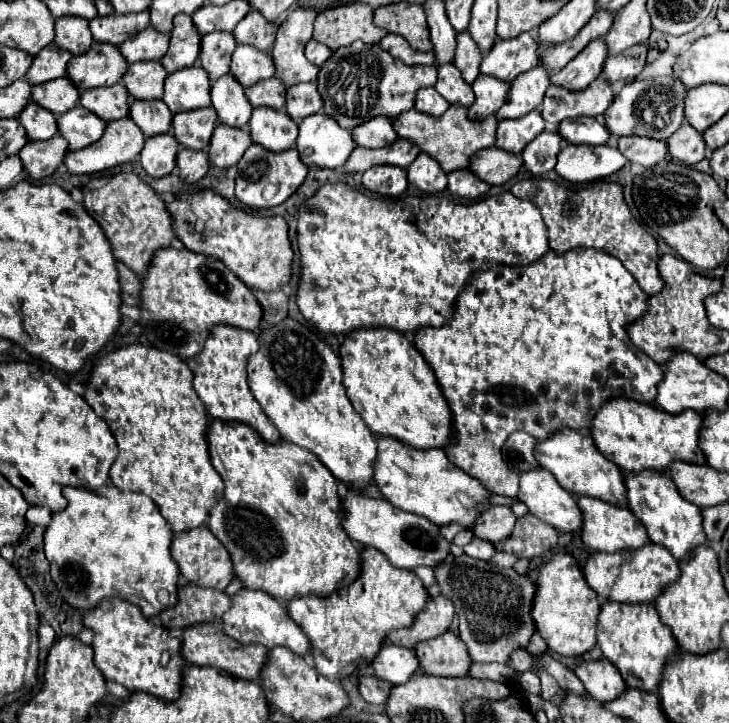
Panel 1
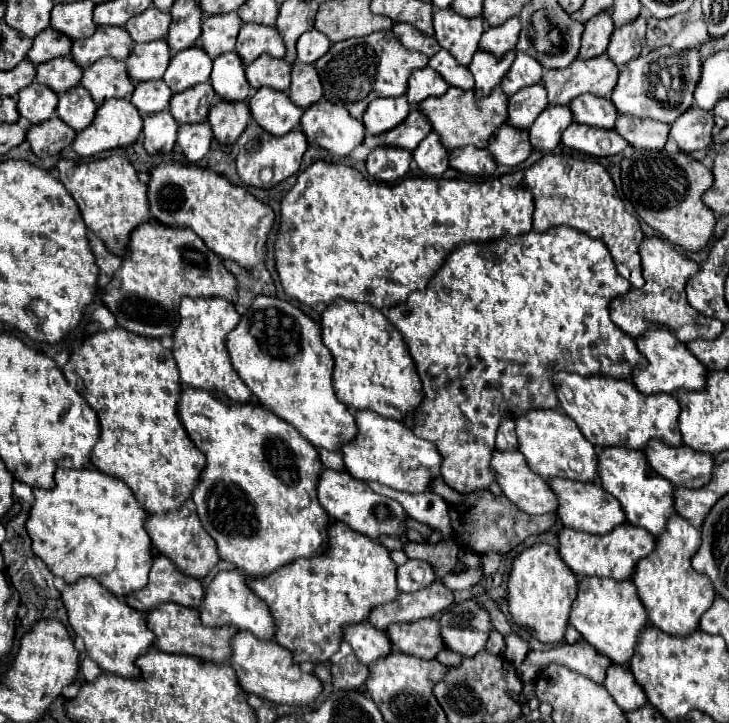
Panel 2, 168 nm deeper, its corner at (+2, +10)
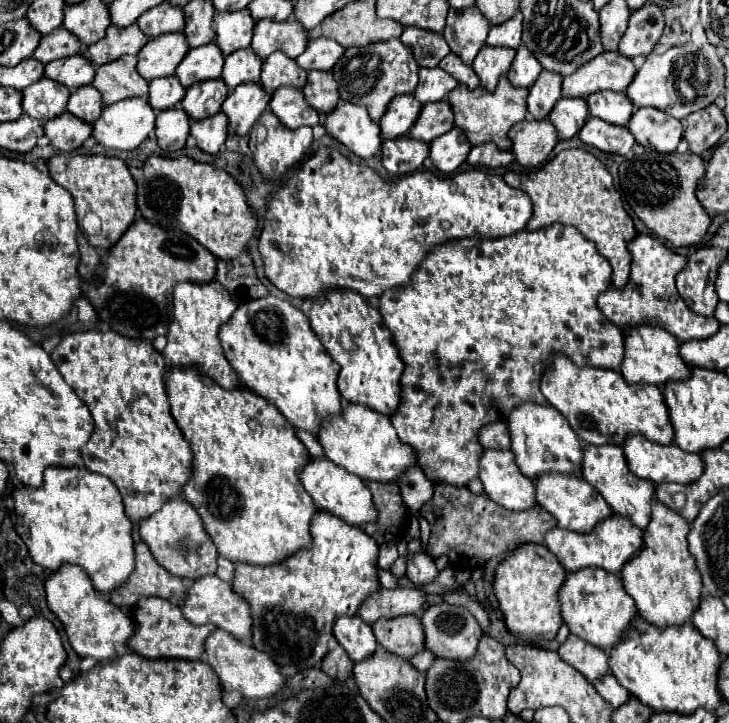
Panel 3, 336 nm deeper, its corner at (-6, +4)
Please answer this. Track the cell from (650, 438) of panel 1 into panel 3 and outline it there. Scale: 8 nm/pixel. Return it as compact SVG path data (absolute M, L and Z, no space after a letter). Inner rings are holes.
M553 355L541 377L541 393L577 433L581 443L623 443L627 435L643 435L649 441L673 443L673 427L659 387L631 385L621 373L599 367L577 367L567 355Z

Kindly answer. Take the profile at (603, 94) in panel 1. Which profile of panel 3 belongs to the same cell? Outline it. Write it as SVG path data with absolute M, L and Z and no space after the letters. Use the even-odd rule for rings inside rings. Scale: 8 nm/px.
M603 51L579 71L563 79L563 97L587 97L595 91L625 91L635 77L635 65L619 51Z

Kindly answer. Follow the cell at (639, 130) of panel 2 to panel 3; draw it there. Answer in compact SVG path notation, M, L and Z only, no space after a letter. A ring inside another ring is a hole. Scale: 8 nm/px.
M655 107L635 109L627 127L637 143L659 153L673 153L683 137L681 121Z

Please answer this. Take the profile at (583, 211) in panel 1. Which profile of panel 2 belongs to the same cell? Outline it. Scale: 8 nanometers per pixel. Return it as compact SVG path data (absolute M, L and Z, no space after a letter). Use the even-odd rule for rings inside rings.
M547 153L525 171L525 187L533 193L535 199L535 231L545 233L551 227L567 225L587 233L593 239L601 239L609 247L619 275L629 279L633 287L645 285L639 255L639 245L645 239L641 223L637 217L625 211L625 205L617 195L613 179L601 163L589 159L571 159L569 155Z

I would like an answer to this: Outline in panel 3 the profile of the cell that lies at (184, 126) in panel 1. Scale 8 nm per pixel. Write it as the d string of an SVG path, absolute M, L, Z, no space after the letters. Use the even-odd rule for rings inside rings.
M207 79L187 87L181 107L189 113L191 119L203 119L219 113L227 95L229 89L223 85L223 79Z

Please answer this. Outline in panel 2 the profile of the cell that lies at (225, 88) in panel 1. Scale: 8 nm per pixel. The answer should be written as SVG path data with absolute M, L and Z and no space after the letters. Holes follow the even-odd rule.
M235 51L223 53L223 57L217 57L213 61L211 83L219 99L229 101L229 103L245 101L251 91L245 79L243 63L239 61L239 55Z

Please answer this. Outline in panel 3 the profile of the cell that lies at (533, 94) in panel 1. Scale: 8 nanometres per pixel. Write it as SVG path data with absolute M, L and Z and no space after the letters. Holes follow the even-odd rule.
M519 45L507 77L515 87L531 87L541 71L543 71L543 67L533 57L533 53L525 45Z

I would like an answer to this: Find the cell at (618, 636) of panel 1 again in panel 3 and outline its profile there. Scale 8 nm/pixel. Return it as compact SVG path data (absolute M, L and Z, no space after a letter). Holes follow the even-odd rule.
M583 567L575 573L567 573L557 595L561 605L561 617L569 631L605 651L609 651L609 647L619 641L619 635L623 635L631 619L637 615L633 599L623 591L621 579L601 567Z

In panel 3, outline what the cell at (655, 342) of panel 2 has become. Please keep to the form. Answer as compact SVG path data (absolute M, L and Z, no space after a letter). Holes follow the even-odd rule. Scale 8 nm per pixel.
M651 325L629 327L625 329L623 343L625 343L625 355L621 361L621 375L625 377L627 383L649 383L663 387L663 383L671 379L679 381L689 377L689 367L679 359L679 341L661 327Z

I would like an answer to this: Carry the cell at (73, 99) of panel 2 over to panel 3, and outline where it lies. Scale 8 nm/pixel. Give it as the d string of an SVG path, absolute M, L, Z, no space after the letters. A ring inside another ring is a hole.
M85 85L85 87L75 89L71 93L67 111L87 123L95 123L95 119L99 119L101 111L103 111L103 101L101 101L99 91L93 85Z

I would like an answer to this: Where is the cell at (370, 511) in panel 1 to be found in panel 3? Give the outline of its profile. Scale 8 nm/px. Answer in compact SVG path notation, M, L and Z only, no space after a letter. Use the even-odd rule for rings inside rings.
M311 457L307 461L307 465L299 471L299 481L303 483L305 491L313 497L313 503L325 511L329 511L331 515L353 523L353 525L365 525L367 521L375 521L375 507L371 501L371 493L367 489L367 485L357 477L351 475L347 471L343 471L341 467L335 467L335 463L331 463L325 457Z

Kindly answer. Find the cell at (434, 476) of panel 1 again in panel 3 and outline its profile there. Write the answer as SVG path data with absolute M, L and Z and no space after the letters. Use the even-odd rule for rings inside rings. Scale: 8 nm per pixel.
M349 403L341 409L339 415L323 419L317 441L321 443L327 459L365 481L397 481L397 477L405 469L415 465L411 447L399 443L399 437L395 435L395 427L391 427L389 417L357 403Z

